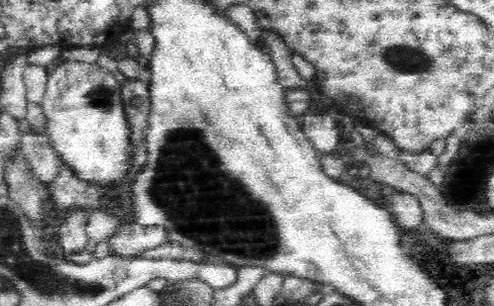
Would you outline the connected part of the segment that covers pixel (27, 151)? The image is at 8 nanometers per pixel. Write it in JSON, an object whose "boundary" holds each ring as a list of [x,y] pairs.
{"boundary":[[[32,129],[21,133],[19,152],[28,167],[32,169],[34,178],[47,186],[60,174],[60,160],[46,134],[36,134]]]}

